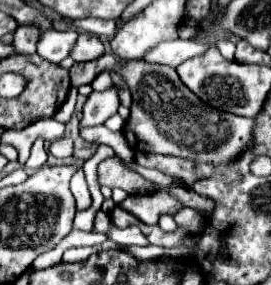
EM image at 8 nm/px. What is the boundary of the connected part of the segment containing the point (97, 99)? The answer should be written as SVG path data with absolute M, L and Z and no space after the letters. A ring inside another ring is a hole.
M113 85L105 91L93 91L85 105L83 105L83 119L81 127L91 127L91 125L103 125L105 119L115 115L119 109L119 87Z

